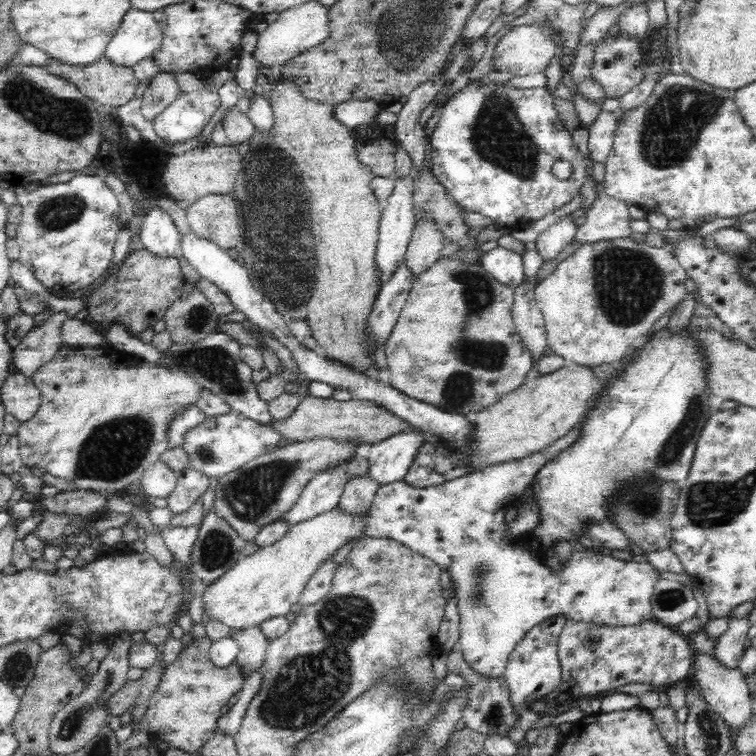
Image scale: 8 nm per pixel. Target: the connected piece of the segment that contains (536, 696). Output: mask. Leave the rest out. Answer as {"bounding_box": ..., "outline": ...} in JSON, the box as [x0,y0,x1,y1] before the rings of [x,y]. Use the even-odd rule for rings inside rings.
{"bounding_box":[506,618,566,710],"outline":[[[550,618],[542,622],[540,626],[534,626],[514,648],[514,652],[508,656],[508,666],[506,666],[506,684],[510,692],[510,708],[520,710],[522,704],[530,706],[532,702],[544,700],[548,694],[556,692],[562,684],[562,668],[560,668],[560,658],[558,658],[558,636],[564,630],[566,620],[564,618]]]}

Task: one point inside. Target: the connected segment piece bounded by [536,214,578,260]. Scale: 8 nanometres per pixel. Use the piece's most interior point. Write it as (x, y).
(555, 238)

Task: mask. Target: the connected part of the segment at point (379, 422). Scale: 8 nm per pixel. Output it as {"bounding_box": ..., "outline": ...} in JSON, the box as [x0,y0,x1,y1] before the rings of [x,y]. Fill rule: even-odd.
{"bounding_box":[266,396,412,444],"outline":[[[306,396],[300,406],[286,418],[270,418],[266,422],[266,428],[270,428],[272,432],[278,432],[286,444],[292,442],[304,442],[316,436],[332,436],[332,438],[352,438],[356,442],[366,442],[366,444],[374,444],[380,442],[392,434],[398,432],[406,432],[412,430],[412,426],[408,426],[406,422],[402,422],[400,418],[392,416],[392,412],[386,412],[382,408],[372,406],[366,400],[356,400],[352,398],[350,402],[338,402],[334,398],[316,398],[316,396]]]}

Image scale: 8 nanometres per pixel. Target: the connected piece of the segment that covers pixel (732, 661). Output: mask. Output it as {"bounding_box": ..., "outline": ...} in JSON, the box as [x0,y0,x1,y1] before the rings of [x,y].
{"bounding_box":[714,618,752,670],"outline":[[[736,618],[730,620],[730,626],[726,630],[726,634],[722,634],[718,638],[718,650],[714,652],[714,656],[724,662],[724,666],[736,670],[740,666],[740,660],[744,656],[744,644],[750,638],[750,628],[752,622],[750,618]]]}

